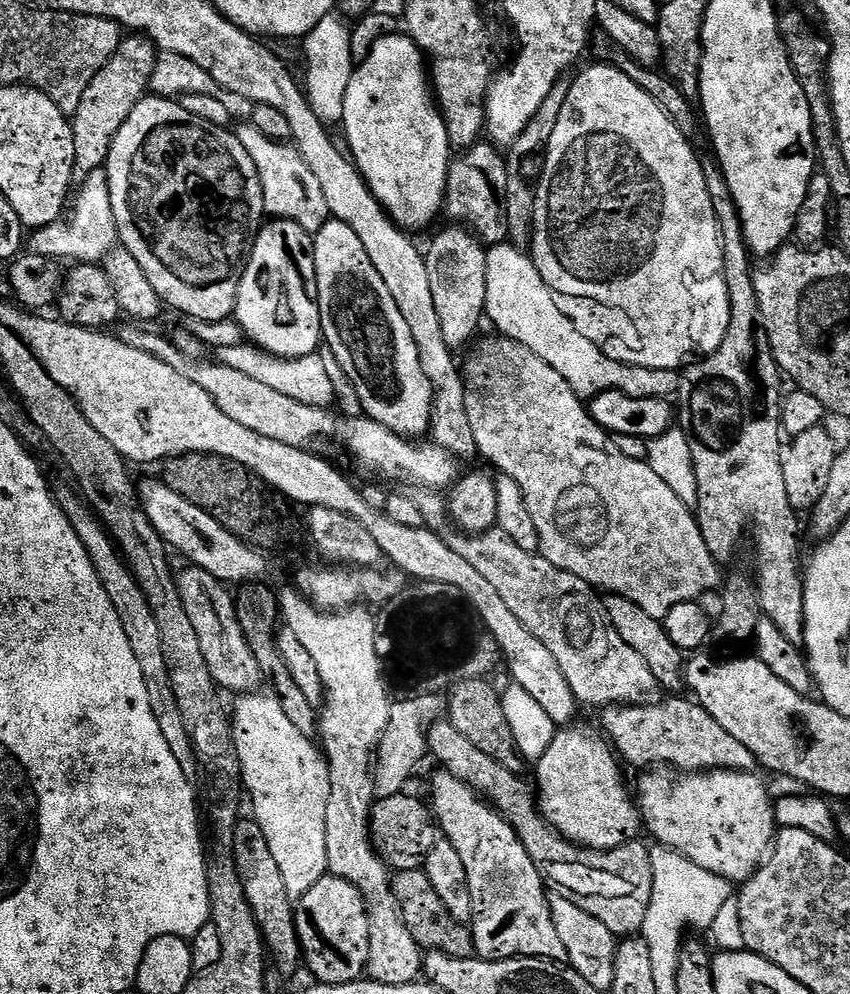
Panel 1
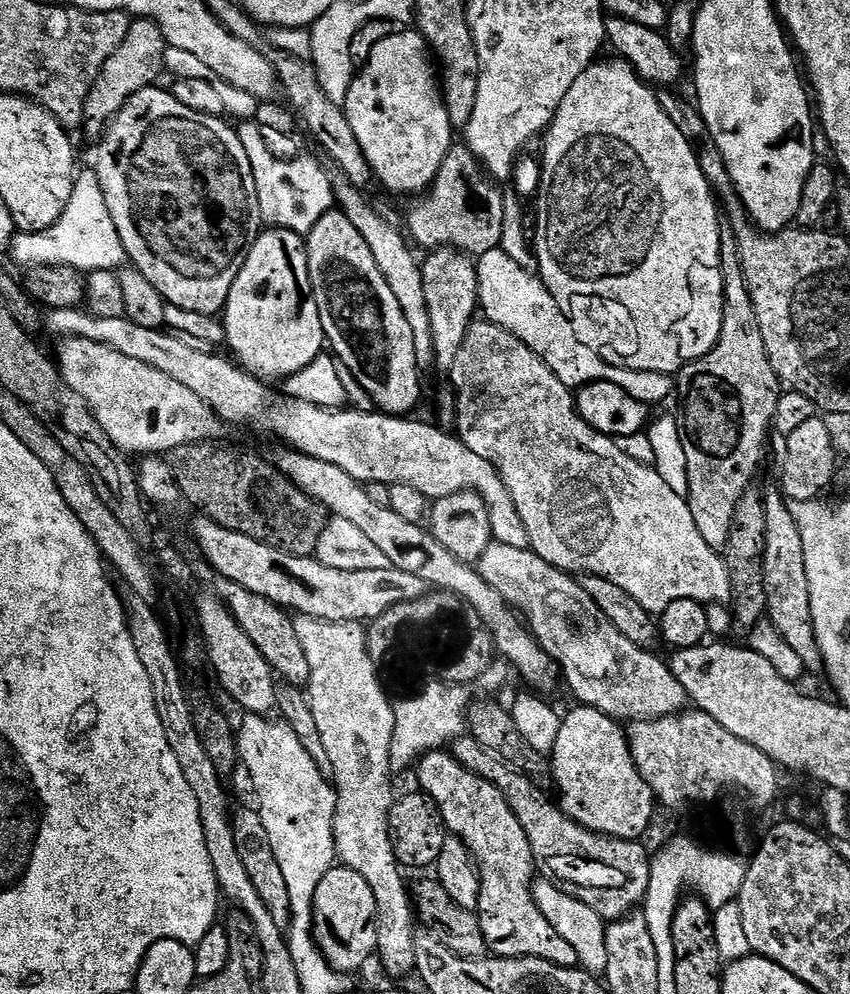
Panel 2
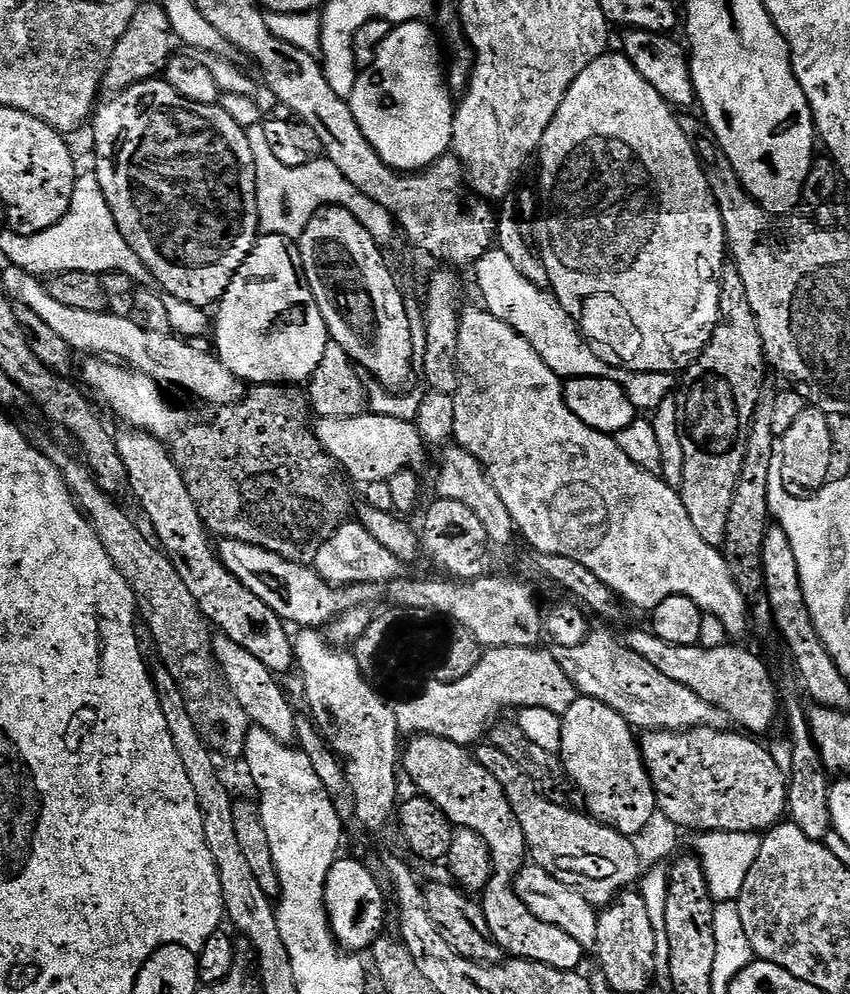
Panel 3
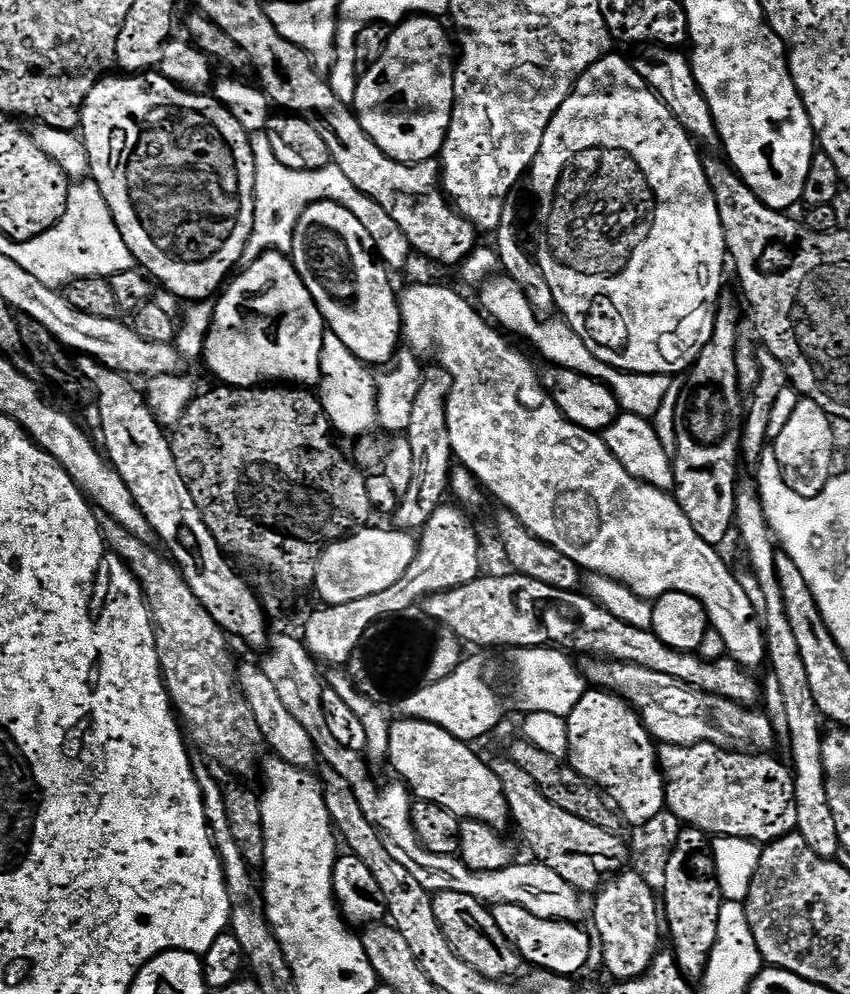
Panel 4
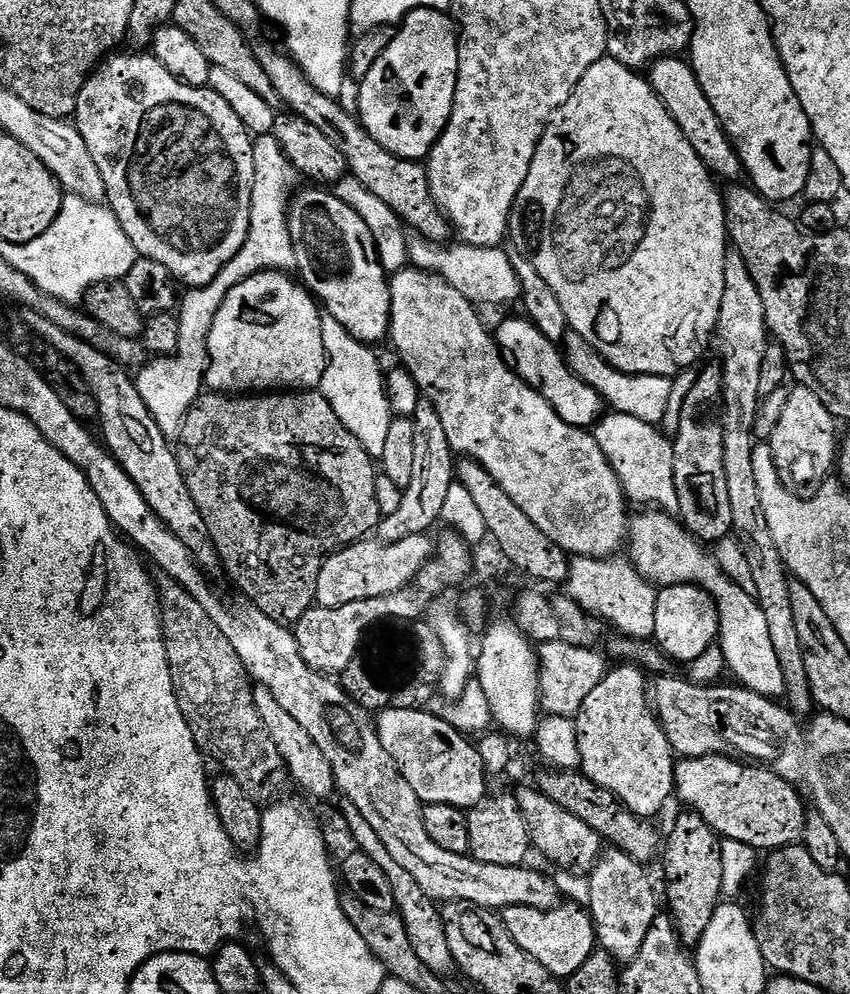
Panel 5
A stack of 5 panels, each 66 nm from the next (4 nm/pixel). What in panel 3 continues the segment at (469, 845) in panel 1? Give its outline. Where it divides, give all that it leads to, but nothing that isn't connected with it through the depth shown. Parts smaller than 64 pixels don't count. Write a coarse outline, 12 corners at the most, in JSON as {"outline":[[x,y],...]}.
{"outline":[[403,745],[402,772],[492,855],[482,893],[501,953],[577,971],[586,950],[534,918],[528,847],[498,778],[465,745]]}

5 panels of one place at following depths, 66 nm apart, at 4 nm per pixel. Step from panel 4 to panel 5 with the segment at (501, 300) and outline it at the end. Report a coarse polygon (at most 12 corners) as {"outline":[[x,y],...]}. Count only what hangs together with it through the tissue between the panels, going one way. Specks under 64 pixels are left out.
{"outline":[[575,334],[568,365],[613,412],[660,426],[667,376],[631,376]]}

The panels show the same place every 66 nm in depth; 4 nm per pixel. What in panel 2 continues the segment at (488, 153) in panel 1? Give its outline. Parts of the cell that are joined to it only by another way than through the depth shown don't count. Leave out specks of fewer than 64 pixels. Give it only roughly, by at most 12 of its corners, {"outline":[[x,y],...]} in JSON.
{"outline":[[463,143],[408,208],[424,250],[502,242],[501,185]]}

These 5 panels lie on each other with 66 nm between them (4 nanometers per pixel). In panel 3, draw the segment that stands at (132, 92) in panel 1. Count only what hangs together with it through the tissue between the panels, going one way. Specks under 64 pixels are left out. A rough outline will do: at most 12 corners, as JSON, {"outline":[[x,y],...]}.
{"outline":[[158,2],[141,3],[118,38],[103,87],[157,79],[174,55]]}

